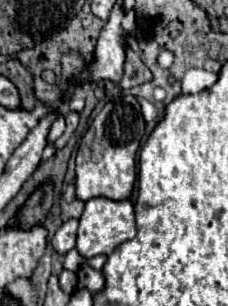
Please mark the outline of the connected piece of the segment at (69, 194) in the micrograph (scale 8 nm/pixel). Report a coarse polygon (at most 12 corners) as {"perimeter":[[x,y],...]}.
{"perimeter":[[72,184],[60,200],[62,220],[80,218],[84,202],[74,196]]}

